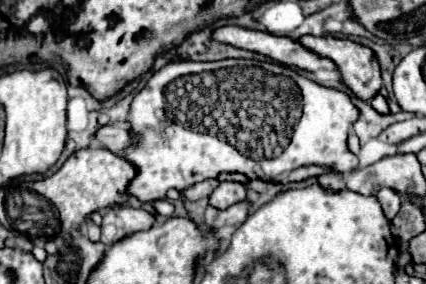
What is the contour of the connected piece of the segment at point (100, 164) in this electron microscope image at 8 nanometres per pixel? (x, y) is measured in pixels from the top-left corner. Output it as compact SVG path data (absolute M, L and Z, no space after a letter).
M83 148L69 156L69 160L49 178L37 182L23 182L25 188L45 196L59 212L62 232L71 234L74 226L81 226L93 212L99 212L107 206L125 204L129 198L129 180L137 176L137 168L129 164L123 156L113 154L107 148Z

